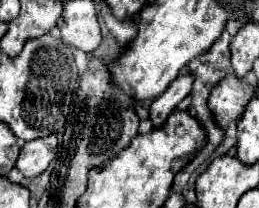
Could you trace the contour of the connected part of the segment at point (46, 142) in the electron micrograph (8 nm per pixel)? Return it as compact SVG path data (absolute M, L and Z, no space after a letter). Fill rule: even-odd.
M54 135L36 139L36 141L28 141L20 149L16 169L24 177L36 177L50 165L56 153L58 153L58 139Z

